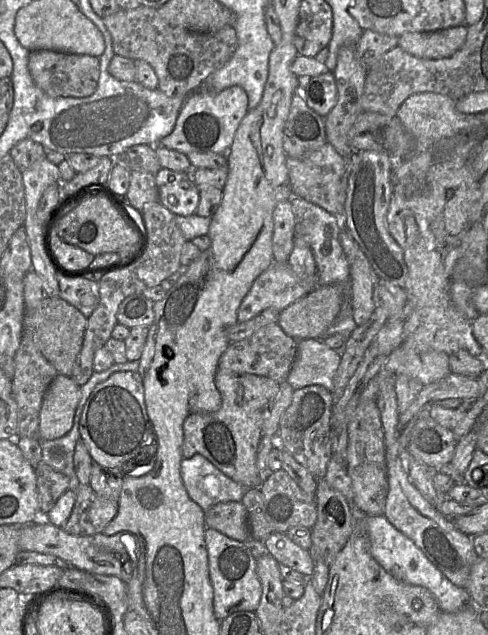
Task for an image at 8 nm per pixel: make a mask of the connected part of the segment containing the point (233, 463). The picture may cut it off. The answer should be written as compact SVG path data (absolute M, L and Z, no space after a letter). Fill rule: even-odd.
M223 369L217 370L215 384L221 395L221 407L211 413L191 413L185 419L183 457L188 459L196 454L203 455L246 489L259 488L262 480L256 458L263 436L262 425L280 391L280 384L264 376L236 375Z

